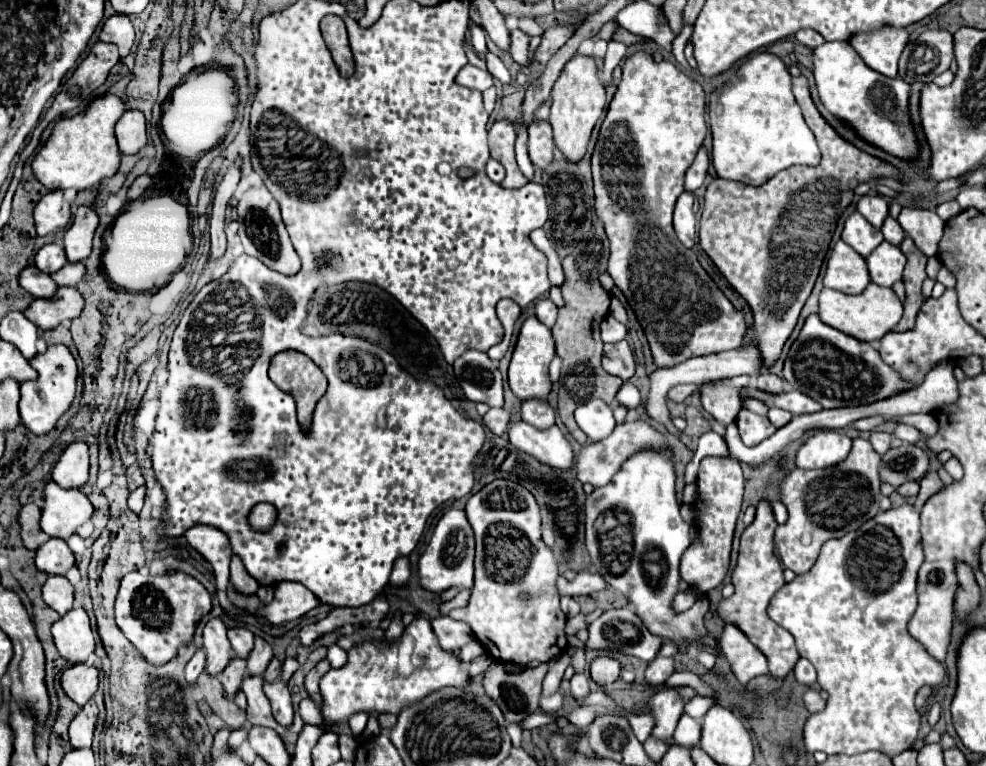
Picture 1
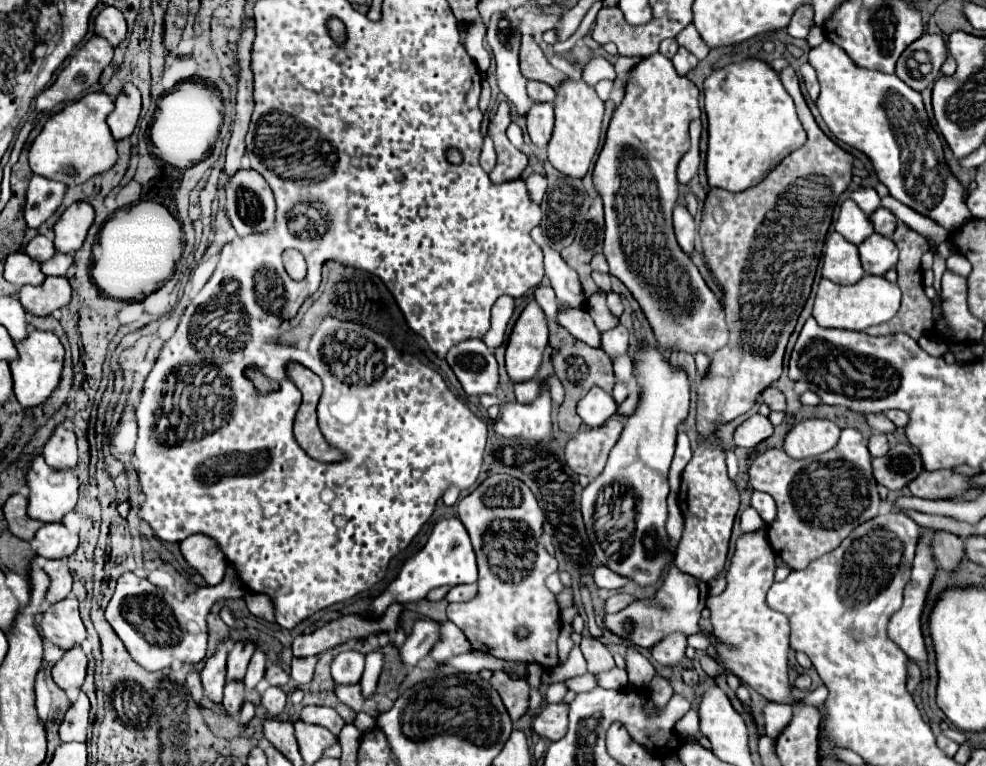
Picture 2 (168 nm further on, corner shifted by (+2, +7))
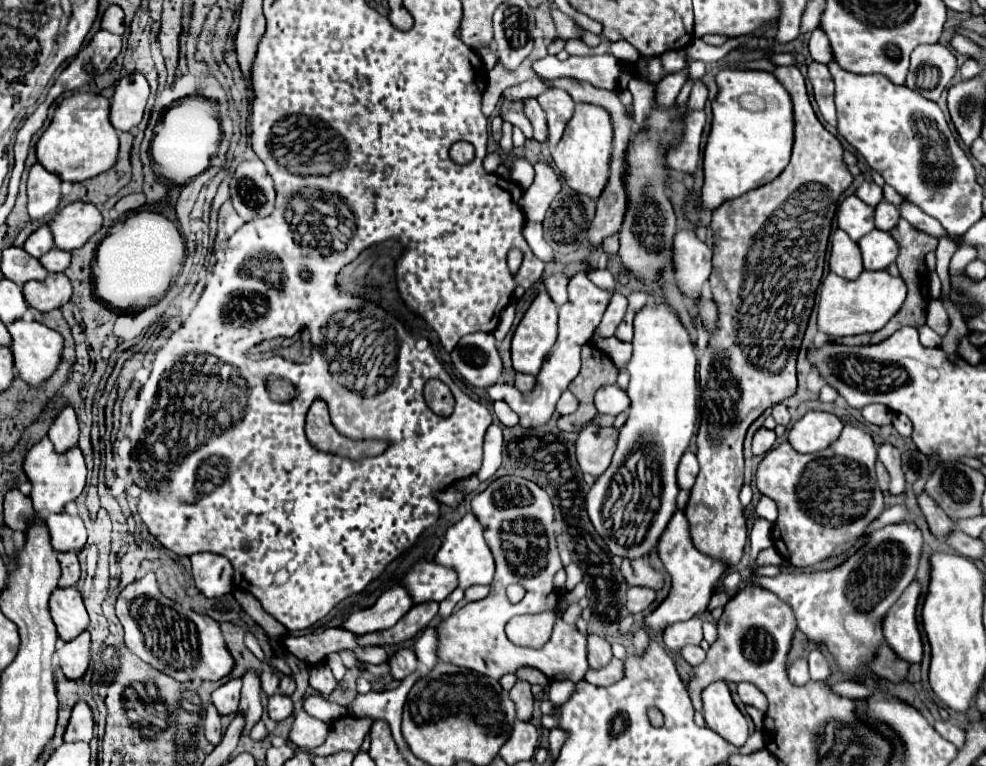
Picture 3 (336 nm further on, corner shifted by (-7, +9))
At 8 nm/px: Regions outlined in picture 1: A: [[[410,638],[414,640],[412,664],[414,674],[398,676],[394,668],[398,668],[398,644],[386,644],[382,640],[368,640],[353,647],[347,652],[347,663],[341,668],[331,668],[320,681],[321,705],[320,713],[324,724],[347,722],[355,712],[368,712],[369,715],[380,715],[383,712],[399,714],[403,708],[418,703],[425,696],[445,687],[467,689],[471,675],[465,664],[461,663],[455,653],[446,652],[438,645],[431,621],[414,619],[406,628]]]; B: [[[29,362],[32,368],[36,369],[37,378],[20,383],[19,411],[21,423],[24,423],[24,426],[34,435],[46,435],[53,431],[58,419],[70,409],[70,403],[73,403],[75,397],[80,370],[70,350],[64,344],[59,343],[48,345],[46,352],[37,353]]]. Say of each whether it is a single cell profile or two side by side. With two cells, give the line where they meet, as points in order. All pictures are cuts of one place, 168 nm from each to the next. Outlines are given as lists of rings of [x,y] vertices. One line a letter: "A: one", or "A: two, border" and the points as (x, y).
A: one
B: one

